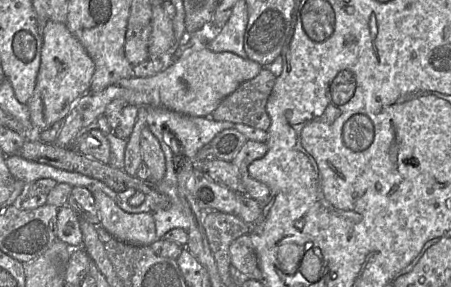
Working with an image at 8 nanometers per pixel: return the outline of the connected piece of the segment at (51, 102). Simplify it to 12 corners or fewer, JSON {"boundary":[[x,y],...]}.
{"boundary":[[48,20],[27,102],[35,131],[64,120],[95,64],[67,24]]}

